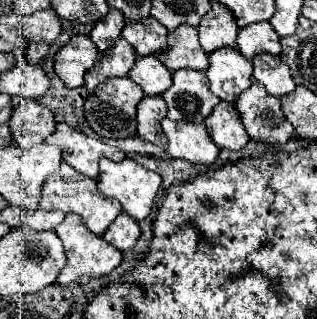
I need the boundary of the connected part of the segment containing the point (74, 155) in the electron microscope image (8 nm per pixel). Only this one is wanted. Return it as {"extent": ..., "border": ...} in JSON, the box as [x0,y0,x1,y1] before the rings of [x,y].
{"extent":[46,124,126,178],"border":[[[56,124],[56,132],[48,136],[46,142],[58,144],[62,148],[64,162],[90,178],[98,176],[100,158],[110,158],[112,162],[120,162],[126,158],[122,150],[116,150],[96,138],[84,136],[82,132],[68,128],[66,124]]]}

